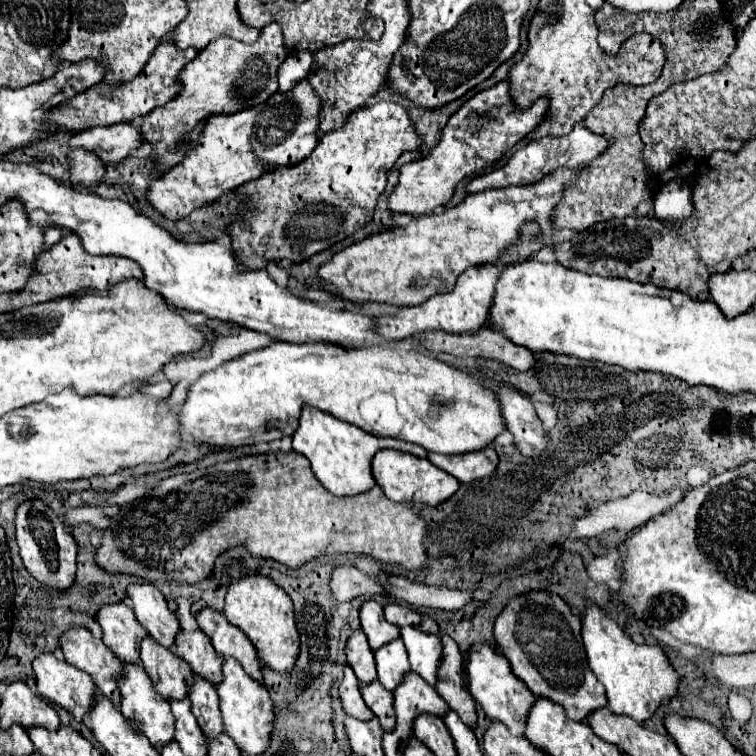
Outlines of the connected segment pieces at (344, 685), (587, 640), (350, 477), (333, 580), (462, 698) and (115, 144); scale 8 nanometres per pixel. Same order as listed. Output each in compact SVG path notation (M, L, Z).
M345 664L345 676L343 676L343 682L339 686L339 698L341 698L343 710L349 716L355 716L359 720L373 718L373 712L367 708L367 704L361 698L359 680L357 680L357 676L355 676L355 672L353 672L353 668L349 664Z
M585 602L585 612L581 616L583 620L583 644L589 658L589 668L597 676L597 680L605 686L607 694L607 706L615 714L631 716L633 720L639 720L641 724L653 716L653 712L659 708L661 700L667 696L673 696L679 684L679 676L669 664L665 652L659 646L637 646L623 628L607 616L603 608L599 608L595 602Z
M309 404L303 408L301 418L299 418L299 428L293 434L293 450L307 456L307 460L311 462L311 470L317 476L317 480L331 494L337 494L337 496L355 496L355 494L367 492L369 488L375 486L375 480L373 480L373 474L371 474L371 458L373 458L375 452L379 452L383 448L403 450L403 452L419 456L419 458L427 456L427 450L417 446L417 444L401 442L397 438L371 436L363 428L357 428L355 424L333 418L333 416L317 410Z
M339 566L329 578L331 594L337 602L351 602L357 596L385 594L377 580L359 572L355 566Z
M441 634L441 644L443 644L443 658L439 662L435 690L449 704L449 708L461 716L465 724L475 728L475 720L477 720L475 700L467 690L461 650L457 648L457 642L445 634Z
M123 122L109 128L89 128L85 132L77 132L77 136L71 136L69 140L71 148L79 146L93 150L105 164L125 160L129 152L139 148L141 144L143 136L135 122Z

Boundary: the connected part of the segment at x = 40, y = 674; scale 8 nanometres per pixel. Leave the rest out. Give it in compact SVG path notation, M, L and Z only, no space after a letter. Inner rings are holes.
M43 652L33 660L33 672L35 672L35 680L37 680L37 692L45 700L69 710L77 720L81 720L89 712L89 708L93 704L93 696L97 694L97 686L93 684L93 680L89 676L85 676L85 672L81 672L79 668L71 666L69 662L57 658L51 652Z

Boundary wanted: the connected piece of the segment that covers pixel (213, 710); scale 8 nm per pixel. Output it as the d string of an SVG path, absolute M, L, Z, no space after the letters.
M195 674L193 682L189 684L189 700L191 710L207 738L215 738L223 730L221 722L221 710L219 710L219 696L213 684L209 680L201 680L201 676Z

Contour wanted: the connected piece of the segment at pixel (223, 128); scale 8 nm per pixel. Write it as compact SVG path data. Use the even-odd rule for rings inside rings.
M301 80L289 92L275 92L267 102L235 114L211 116L203 136L189 154L151 184L147 200L169 220L189 216L195 208L209 204L225 192L259 178L275 166L299 164L313 152L319 140L321 98L309 80Z

